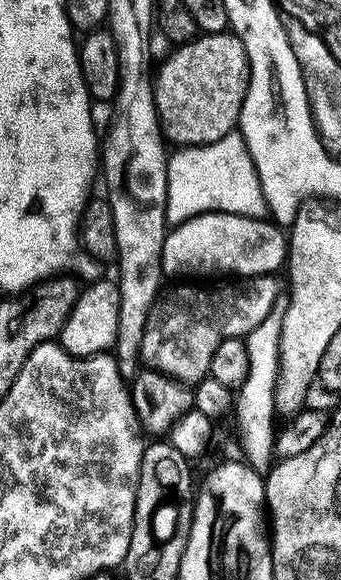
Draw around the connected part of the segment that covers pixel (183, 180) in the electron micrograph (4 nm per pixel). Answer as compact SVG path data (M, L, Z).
M241 131L229 132L211 144L182 146L169 157L166 166L166 222L182 224L202 212L238 212L241 216L267 215L266 199L260 186L258 171L246 149Z

